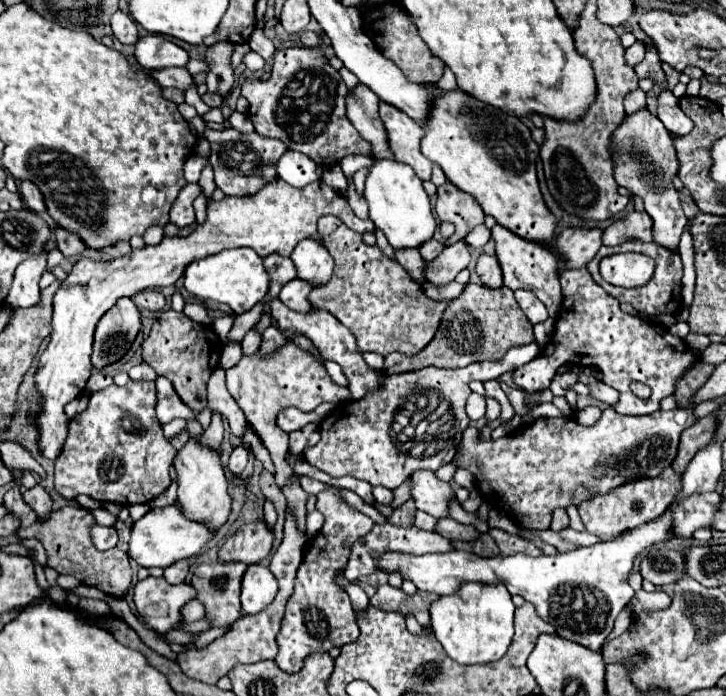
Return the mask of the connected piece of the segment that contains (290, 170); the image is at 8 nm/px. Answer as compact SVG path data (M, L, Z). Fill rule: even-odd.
M287 150L277 160L277 176L295 188L303 188L321 178L321 168L311 158L305 158L305 154Z

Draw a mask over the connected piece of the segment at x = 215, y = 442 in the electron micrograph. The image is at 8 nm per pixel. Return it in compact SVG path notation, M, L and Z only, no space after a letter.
M213 414L211 426L199 436L199 444L201 446L207 446L211 450L219 450L221 438L223 438L223 422L221 422L221 416L219 414Z

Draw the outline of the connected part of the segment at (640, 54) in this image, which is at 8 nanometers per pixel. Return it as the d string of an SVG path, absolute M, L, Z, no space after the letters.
M637 40L637 42L635 42L631 48L627 48L627 50L625 50L625 58L627 58L629 66L639 64L639 62L645 58L645 42Z

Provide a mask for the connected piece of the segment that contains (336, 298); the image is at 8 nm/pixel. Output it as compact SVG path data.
M323 216L319 220L319 234L335 260L335 270L325 286L311 290L311 306L315 310L329 310L345 324L355 334L361 352L377 352L381 356L391 352L409 356L421 352L433 340L441 314L449 302L427 298L399 262L389 260L379 246L367 246L361 234L347 228L339 218Z

